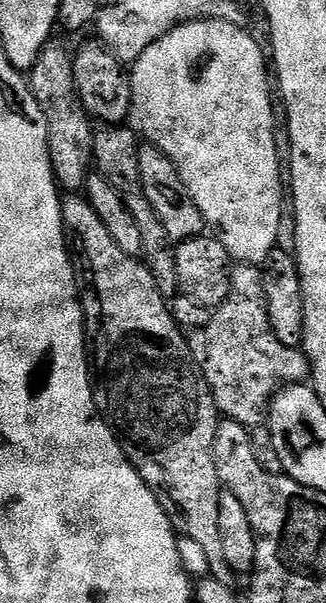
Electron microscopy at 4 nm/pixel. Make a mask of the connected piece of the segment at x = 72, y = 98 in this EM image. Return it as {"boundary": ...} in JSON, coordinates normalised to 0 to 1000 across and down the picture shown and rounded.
{"boundary":[[[160,66],[135,78],[135,85],[123,88],[117,100],[80,123],[86,146],[141,206],[141,239],[160,274],[160,290],[172,294],[175,310],[196,318],[255,317],[270,307],[270,290],[285,274],[288,202],[270,194],[233,151],[221,124],[221,98],[215,83],[209,90],[202,78],[181,76],[169,66]]]}

